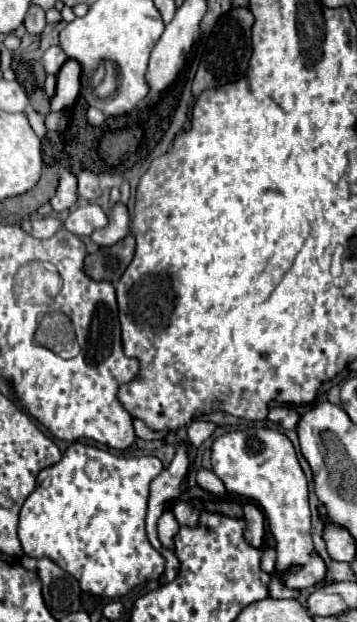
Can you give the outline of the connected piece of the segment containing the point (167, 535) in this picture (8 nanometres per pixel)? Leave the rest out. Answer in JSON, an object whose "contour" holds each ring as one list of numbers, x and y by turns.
{"contour":[[164,512,158,520,158,536,160,536,160,542,166,550,172,550,174,548,174,536,178,534,178,528,180,524,176,522,174,514,172,512]]}

